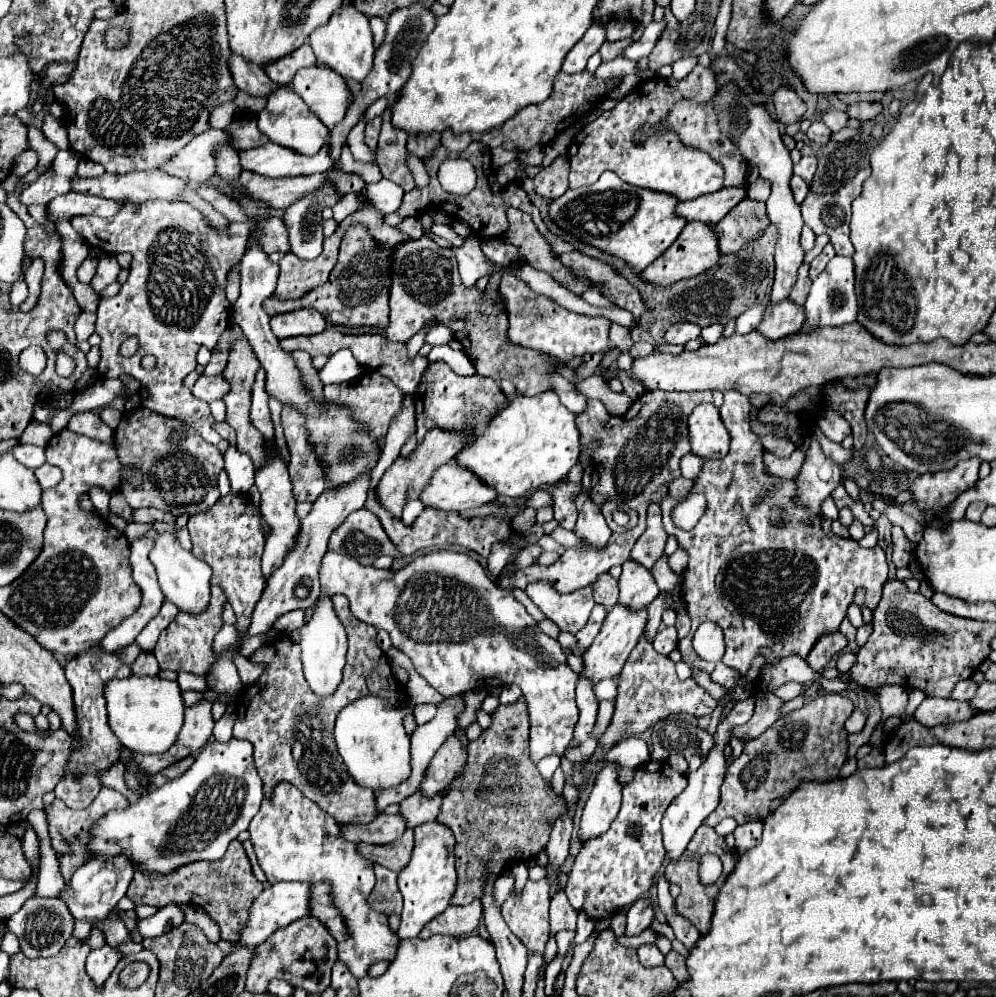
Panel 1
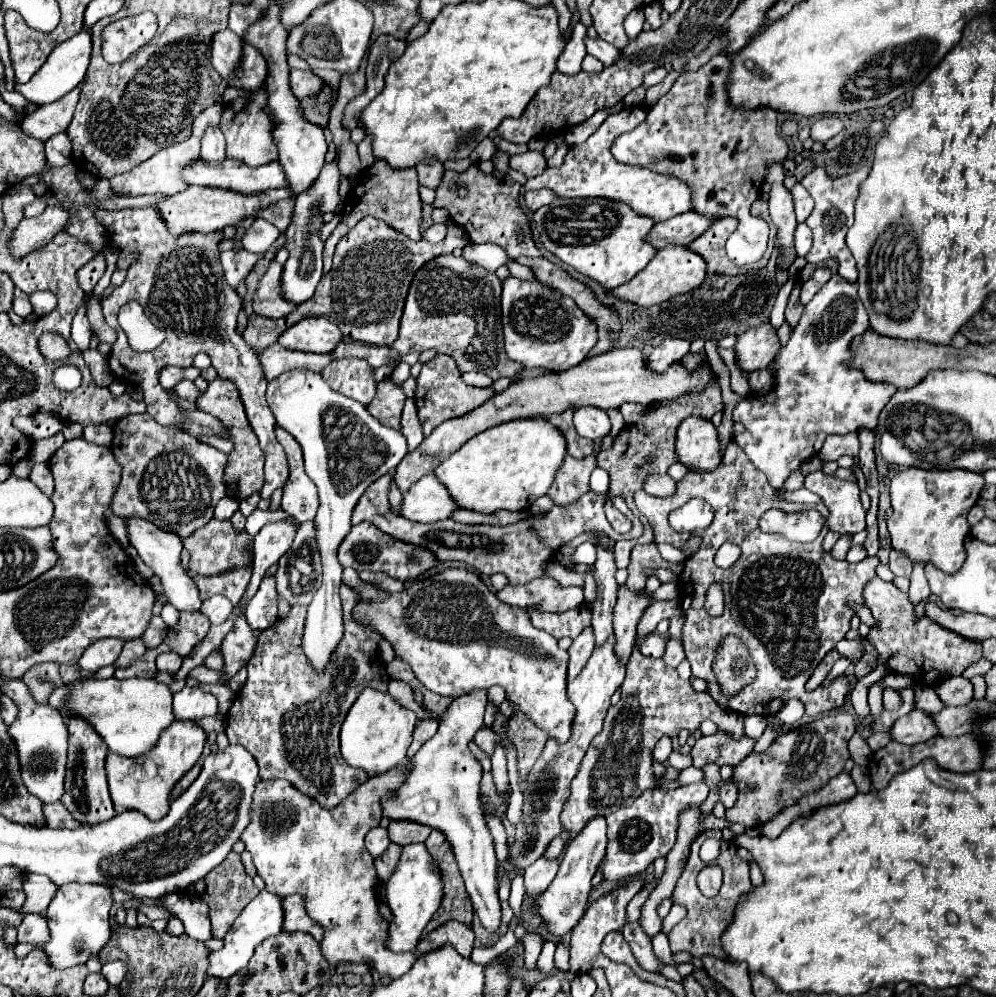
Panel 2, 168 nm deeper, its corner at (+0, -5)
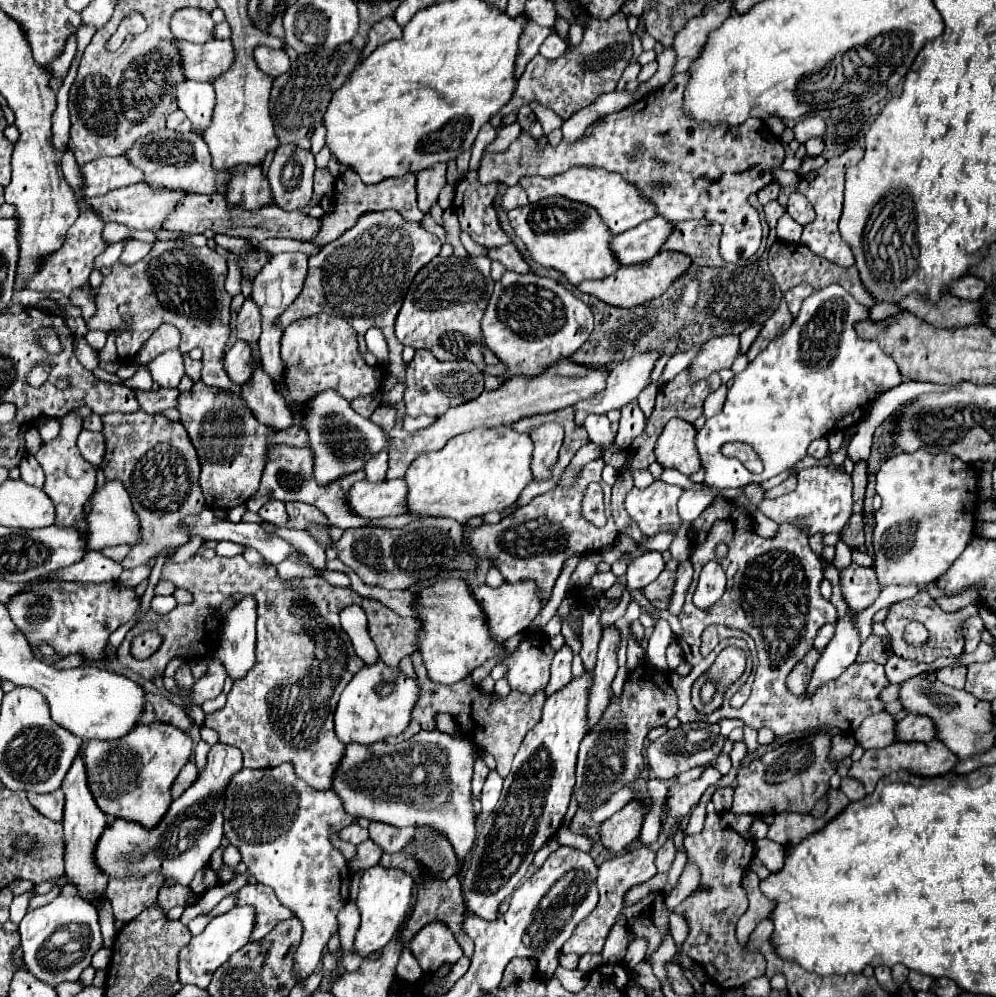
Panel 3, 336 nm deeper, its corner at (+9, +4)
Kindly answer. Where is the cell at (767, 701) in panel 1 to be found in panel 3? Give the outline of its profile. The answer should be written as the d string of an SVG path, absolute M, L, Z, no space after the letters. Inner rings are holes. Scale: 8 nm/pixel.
M690 723L690 725L682 725L678 729L666 731L656 741L650 741L644 755L646 755L646 761L648 761L650 769L654 771L654 775L658 779L668 781L668 779L676 779L680 773L684 773L692 767L700 767L700 765L710 763L722 751L722 743L724 743L724 737L720 735L718 725ZM692 729L708 729L710 739L712 739L710 747L702 749L702 751L690 751L690 753L686 753L684 749L674 751L674 739L684 737Z

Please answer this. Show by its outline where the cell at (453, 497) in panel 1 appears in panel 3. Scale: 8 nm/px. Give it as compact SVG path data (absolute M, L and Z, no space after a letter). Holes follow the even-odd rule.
M358 481L346 493L346 503L354 515L378 519L406 513L406 481Z

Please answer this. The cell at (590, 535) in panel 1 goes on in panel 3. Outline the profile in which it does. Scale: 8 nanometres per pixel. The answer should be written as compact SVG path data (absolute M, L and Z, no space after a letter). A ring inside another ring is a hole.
M592 607L590 611L584 611L584 615L582 615L582 633L580 633L582 651L580 651L580 657L582 657L586 671L592 671L596 665L596 651L598 651L598 643L602 637L602 629L600 629L598 619L600 619L598 607Z

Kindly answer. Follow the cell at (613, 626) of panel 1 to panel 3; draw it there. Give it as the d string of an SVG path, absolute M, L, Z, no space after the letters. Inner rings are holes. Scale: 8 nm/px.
M592 673L572 679L570 687L546 699L540 723L524 737L510 775L504 779L502 795L484 827L476 833L474 849L466 857L462 877L462 901L466 911L494 921L498 907L508 899L524 879L536 851L556 835L568 811L574 789L574 769L578 747L586 735L586 695Z

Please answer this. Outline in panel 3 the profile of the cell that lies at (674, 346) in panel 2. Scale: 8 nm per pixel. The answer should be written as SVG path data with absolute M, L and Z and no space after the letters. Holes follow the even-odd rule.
M646 353L646 355L634 355L626 363L618 363L608 375L606 389L590 399L578 401L574 405L574 421L576 427L582 427L584 419L590 413L608 413L612 409L622 409L624 405L632 403L638 393L646 387L650 371L660 355Z

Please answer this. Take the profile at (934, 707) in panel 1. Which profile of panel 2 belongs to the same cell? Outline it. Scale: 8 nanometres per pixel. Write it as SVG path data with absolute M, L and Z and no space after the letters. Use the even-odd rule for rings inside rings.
M913 710L907 716L901 716L891 728L891 738L909 746L927 742L933 736L939 736L939 728L933 716L927 716L923 710Z

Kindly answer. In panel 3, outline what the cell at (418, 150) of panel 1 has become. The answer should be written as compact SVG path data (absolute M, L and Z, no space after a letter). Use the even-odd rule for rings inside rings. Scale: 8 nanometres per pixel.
M436 163L426 171L416 173L418 179L418 207L422 213L428 213L438 201L440 189L446 185L446 163Z

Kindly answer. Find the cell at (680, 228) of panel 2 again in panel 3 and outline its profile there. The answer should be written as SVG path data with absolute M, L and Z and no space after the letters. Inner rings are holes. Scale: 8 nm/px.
M652 217L622 235L614 235L610 239L610 251L620 265L648 263L660 251L666 235L670 235L670 227L672 223L666 223L666 219Z

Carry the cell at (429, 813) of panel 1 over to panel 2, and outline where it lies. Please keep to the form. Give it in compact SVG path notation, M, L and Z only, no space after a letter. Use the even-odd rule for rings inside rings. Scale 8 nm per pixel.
M391 820L391 824L387 826L391 842L407 846L413 842L425 842L427 836L431 834L431 828L413 820Z

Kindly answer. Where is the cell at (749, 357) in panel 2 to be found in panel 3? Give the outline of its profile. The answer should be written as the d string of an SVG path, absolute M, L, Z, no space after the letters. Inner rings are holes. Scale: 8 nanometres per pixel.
M722 335L718 339L710 339L704 343L704 349L690 361L690 381L702 381L712 373L722 369L730 369L734 359L740 355L740 337L738 335Z

